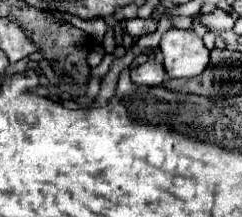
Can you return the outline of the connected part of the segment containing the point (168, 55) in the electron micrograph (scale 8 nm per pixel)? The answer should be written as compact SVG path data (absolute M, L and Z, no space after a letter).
M167 30L159 48L163 52L163 66L169 78L199 76L209 64L209 50L193 30Z

